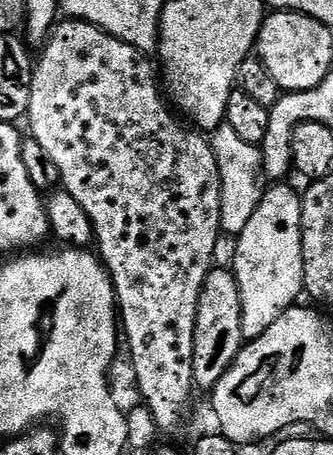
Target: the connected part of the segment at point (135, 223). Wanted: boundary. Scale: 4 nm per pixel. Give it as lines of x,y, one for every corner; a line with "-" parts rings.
79,20
61,21
52,27
52,33
48,35
48,40
39,54
35,59
32,71
32,95
26,115
26,123
28,122
29,128
32,129
29,130
30,136
34,140
38,140
38,144
42,144
42,149
50,155
50,160
54,160
54,165
58,167
60,173
63,189
68,190
70,196
74,196
74,200
78,200
78,204
82,204
82,212
86,212
86,216
90,216
92,227
96,233
95,245
97,247
100,245
98,257
103,262
108,275
112,277
112,287
116,290
118,318
122,323
122,338
123,341
124,338
128,341
128,350
132,353
132,374
136,377
136,386
140,389
141,396
144,397
141,398
143,405
147,406
148,411
154,416
157,431
164,433
165,430
166,433
172,434
183,424
184,417
188,414
188,405
192,402
194,324
198,316
198,300
206,276
214,269
212,257
216,254
216,245
219,244
220,238
222,239
220,228
222,188
220,187
218,160
214,160
214,148
211,141
201,131
189,128
174,113
173,107
169,105
162,93
162,86
158,81
158,70
153,59
138,48
110,36
102,28

